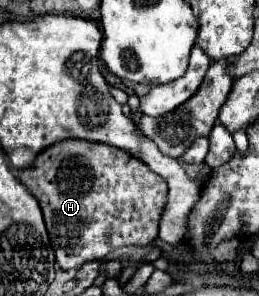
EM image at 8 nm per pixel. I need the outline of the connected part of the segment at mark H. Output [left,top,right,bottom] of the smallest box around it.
[20,139,168,271]

